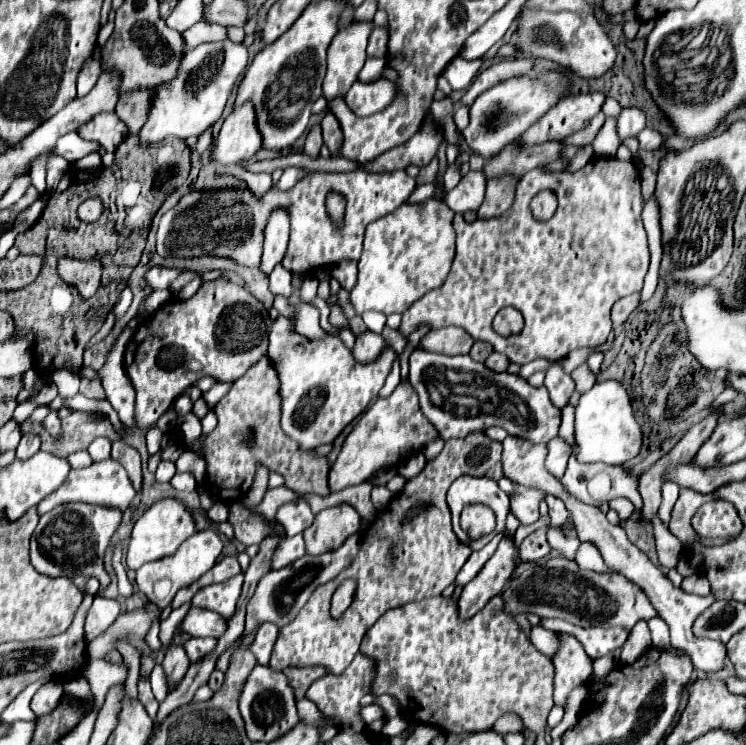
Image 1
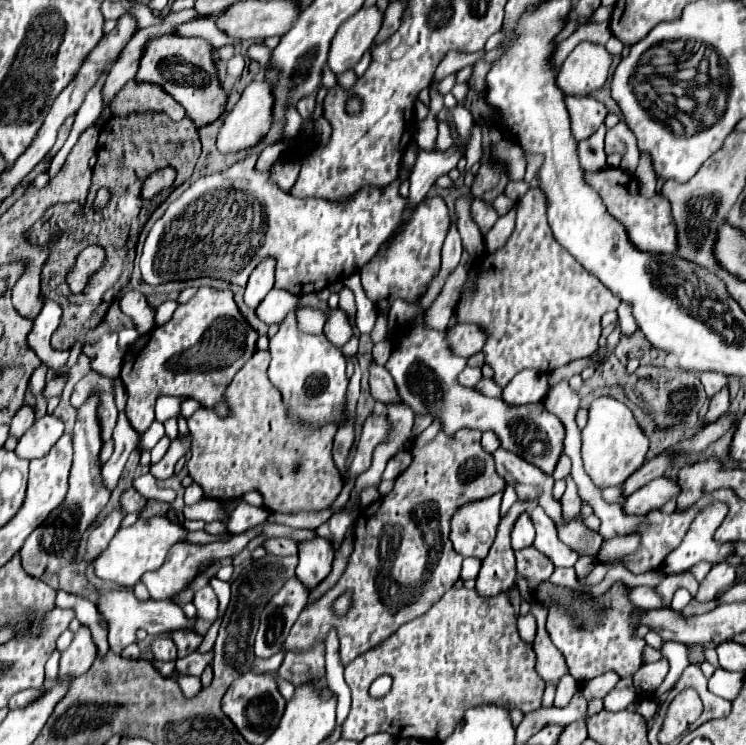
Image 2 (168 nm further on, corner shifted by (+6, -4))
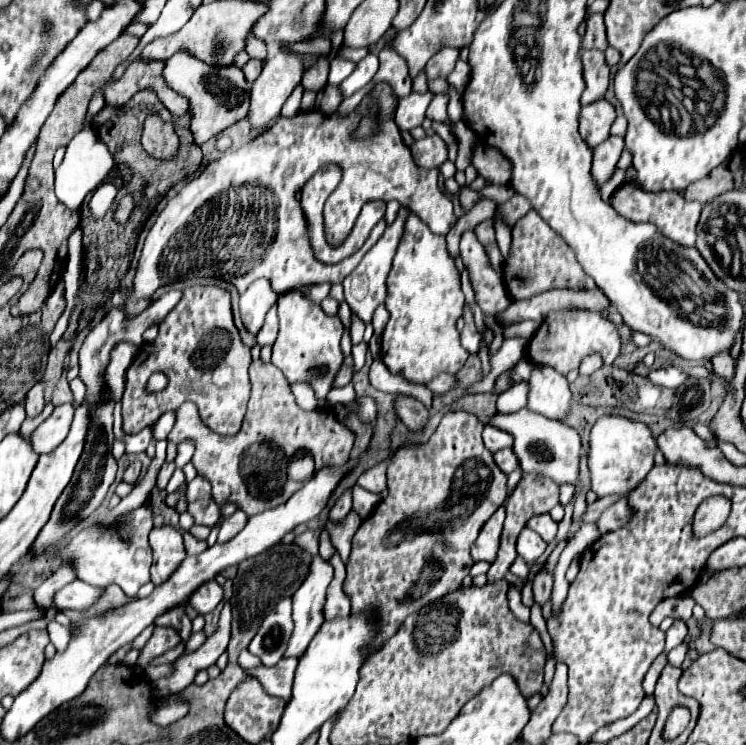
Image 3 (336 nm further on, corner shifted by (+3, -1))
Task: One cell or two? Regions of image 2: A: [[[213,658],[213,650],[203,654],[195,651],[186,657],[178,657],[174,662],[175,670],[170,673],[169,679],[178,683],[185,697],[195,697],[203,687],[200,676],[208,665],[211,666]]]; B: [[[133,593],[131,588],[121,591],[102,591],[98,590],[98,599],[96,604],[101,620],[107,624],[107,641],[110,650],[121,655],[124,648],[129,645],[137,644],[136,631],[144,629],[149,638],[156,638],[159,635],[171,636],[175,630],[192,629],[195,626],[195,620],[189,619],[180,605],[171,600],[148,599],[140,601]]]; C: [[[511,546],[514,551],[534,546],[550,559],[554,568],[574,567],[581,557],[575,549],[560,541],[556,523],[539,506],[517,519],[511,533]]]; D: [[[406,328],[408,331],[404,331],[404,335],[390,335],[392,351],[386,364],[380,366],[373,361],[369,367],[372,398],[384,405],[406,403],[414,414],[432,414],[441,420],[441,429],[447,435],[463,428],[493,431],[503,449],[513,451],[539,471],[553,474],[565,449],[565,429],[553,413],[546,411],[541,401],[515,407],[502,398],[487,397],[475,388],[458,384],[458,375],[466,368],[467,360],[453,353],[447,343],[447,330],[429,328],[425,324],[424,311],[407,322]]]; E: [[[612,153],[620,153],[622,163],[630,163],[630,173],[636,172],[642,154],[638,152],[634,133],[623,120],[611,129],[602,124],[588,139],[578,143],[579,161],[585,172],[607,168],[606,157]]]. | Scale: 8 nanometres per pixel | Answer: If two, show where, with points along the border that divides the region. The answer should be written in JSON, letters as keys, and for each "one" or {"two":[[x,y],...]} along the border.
{"A":{"two":[[174,670],[179,674],[199,676]]},"B":"one","C":{"two":[[529,514],[529,519],[534,528],[533,545]]},"D":{"two":[[382,366],[389,372],[397,393],[403,402]]},"E":{"two":[[607,129],[604,134],[604,152],[606,155]]}}

